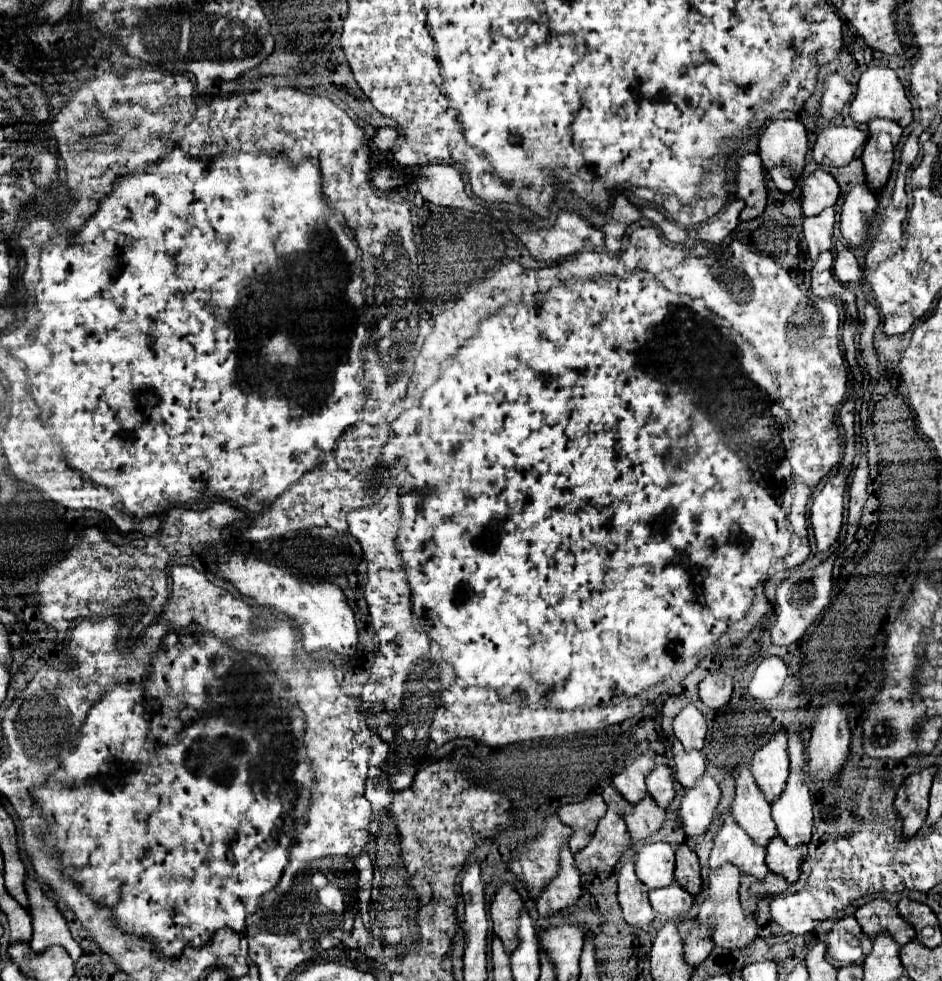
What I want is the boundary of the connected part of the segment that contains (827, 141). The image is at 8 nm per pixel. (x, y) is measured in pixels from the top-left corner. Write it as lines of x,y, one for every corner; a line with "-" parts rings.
829,124
815,142
813,158
821,166
847,166
853,158
857,148
861,148
867,140
867,134
855,126
835,126

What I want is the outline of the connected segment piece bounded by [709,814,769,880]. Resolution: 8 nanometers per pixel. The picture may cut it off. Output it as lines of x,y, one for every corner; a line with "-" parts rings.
729,814
725,818
725,826
717,830
713,850
711,850
711,868
721,868
723,864
735,864
741,872
751,872
751,876
767,876
767,866
765,866
765,850
757,846
733,820

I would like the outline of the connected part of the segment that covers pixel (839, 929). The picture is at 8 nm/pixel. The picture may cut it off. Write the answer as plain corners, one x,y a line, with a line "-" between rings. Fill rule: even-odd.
845,916
833,924
833,930
829,934
829,944
841,944
841,942
847,942
849,946
859,946
863,950
861,958
851,960
853,964
863,964
867,952
871,952
871,940
861,932
861,926
853,916

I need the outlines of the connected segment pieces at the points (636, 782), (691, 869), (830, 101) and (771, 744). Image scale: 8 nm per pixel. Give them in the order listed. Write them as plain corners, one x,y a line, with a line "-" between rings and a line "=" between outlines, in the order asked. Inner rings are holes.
647,756
633,760
631,764
627,764
623,774
613,778
615,790
619,790
621,796
629,800
629,804
637,804
639,800
643,800
643,796
647,796
645,778
651,774
651,768
655,768
655,762
=
681,844
677,848
677,868
675,868
675,878
677,882
693,896
697,896
703,888
703,882
701,882
701,874
699,874
699,858
697,854
687,846
687,844
=
833,72
827,76
825,80
825,94
823,94
823,102
821,102
821,116
827,120
827,122
833,122
843,104
851,98
853,94
853,86
847,82
847,78
839,72
=
783,732
771,736
769,742
755,752
751,762
751,774
769,804
773,804
783,794
789,776
787,736

